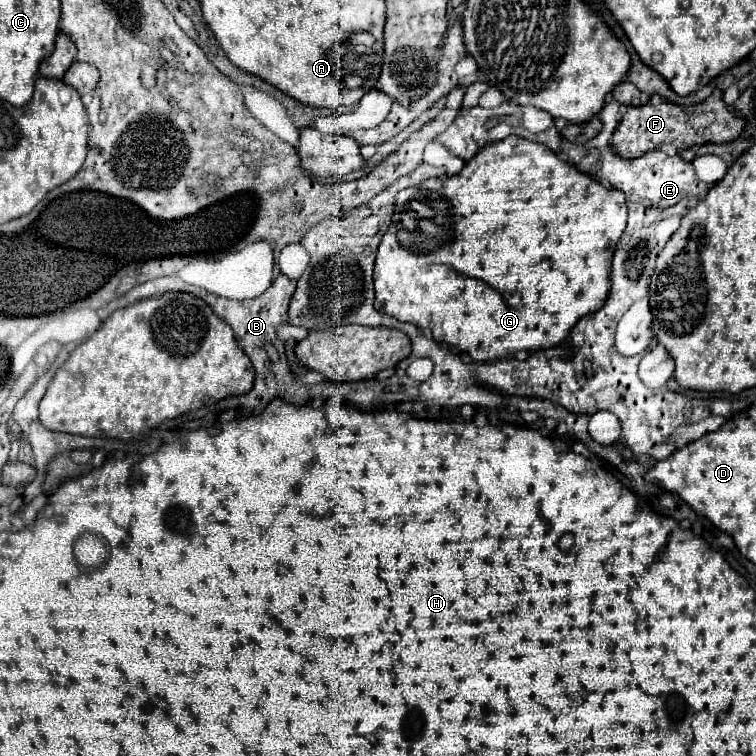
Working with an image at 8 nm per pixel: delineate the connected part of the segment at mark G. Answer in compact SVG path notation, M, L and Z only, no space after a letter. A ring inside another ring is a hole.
M509 137L501 143L493 143L493 147L483 147L481 155L475 155L469 163L465 163L463 171L453 177L429 179L417 187L409 187L399 191L395 203L395 215L389 231L385 233L377 259L375 259L375 307L403 323L413 323L419 329L431 329L431 335L437 343L447 343L457 347L461 353L467 353L473 361L491 361L511 357L517 351L541 351L549 347L559 347L567 343L567 337L573 325L603 307L611 289L611 259L617 247L621 233L627 223L627 207L625 195L617 189L607 189L589 175L581 173L577 167L561 161L553 151L545 145L527 141L521 137Z

